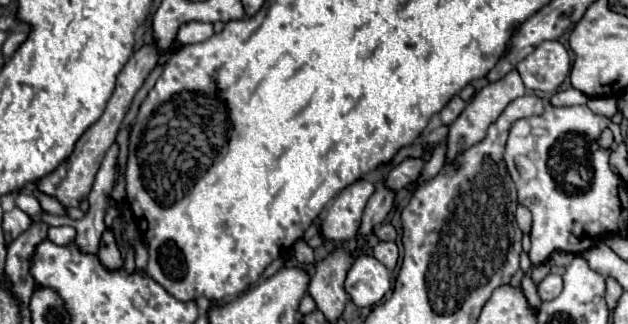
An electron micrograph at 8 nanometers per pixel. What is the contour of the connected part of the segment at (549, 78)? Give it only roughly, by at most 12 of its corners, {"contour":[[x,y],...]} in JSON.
{"contour":[[558,40],[516,64],[524,86],[554,92],[570,68]]}

